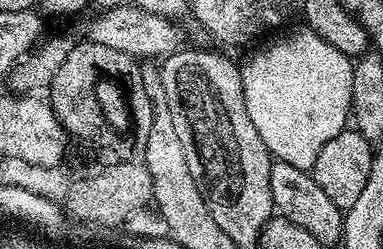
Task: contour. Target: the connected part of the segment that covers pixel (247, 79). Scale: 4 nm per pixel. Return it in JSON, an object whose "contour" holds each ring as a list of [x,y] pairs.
{"contour":[[[310,29],[302,30],[283,35],[265,47],[256,46],[242,60],[240,71],[246,112],[267,151],[278,162],[308,172],[326,142],[343,131],[350,120],[354,62]]]}

